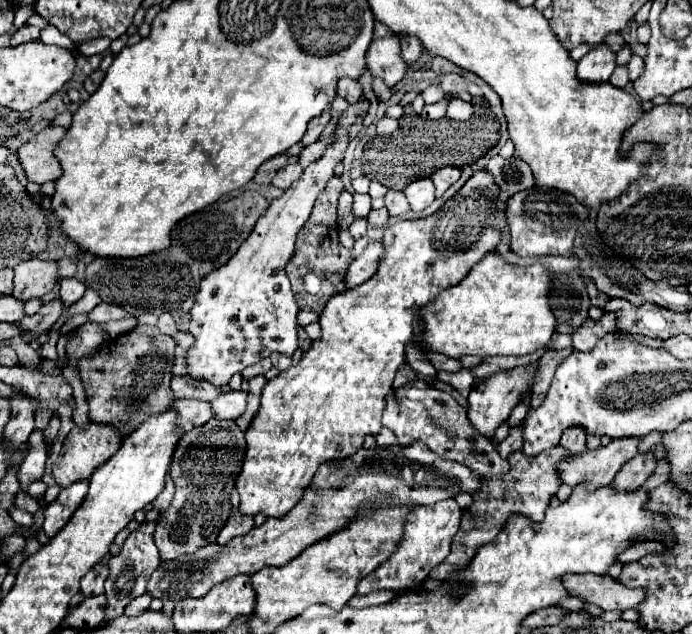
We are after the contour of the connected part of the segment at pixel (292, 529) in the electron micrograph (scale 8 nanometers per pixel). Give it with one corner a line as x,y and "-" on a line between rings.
417,441
411,443
409,447
375,447
375,461
371,463
371,449
361,447
355,455
345,457
345,459
331,459
321,463
321,467
317,469
313,483
309,487
305,487
305,493
301,497
301,501
283,517
267,517
265,523
261,527
253,527
247,535
235,537
225,545
219,543
209,543
201,549
197,549
191,555
181,555
181,559
173,559
169,563
161,563
157,567
157,571
153,571
153,575
149,577
147,583
147,591
153,597
159,599
173,599
179,601
183,597
203,597
213,585
223,583
225,579
231,579
239,573
247,573
253,575
257,571
261,571
267,565
285,565
289,563
293,557
297,557
303,549
307,549
309,545
317,543
319,539
325,539
327,535
339,531
341,527
345,527
347,519
355,515
357,507
365,501
375,503
375,501
385,501
387,497
397,499
397,503
417,503
417,505
425,505
425,503
435,503
447,497
453,497
455,493
467,491
473,493
479,489
479,475
469,471
469,467
461,465
461,463
453,463
453,461
445,461
441,457
437,457
433,451
429,451
429,447
425,447
425,443

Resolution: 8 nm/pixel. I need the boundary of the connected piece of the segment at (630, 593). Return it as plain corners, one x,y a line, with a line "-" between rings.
565,575
563,585
571,595
587,599
603,611
635,609
645,599
645,589
629,589
609,575

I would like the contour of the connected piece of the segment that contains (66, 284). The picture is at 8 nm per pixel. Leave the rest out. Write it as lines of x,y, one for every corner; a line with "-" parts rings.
65,277
59,281
59,289
61,289
61,299
67,305
75,303
77,299
81,299
81,295
85,293
85,285
73,277

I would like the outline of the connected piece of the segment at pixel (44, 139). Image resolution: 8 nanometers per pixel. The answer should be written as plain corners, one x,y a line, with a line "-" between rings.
47,127
17,151
29,181
47,183
61,177
61,163
53,151
57,149
65,133
65,127

